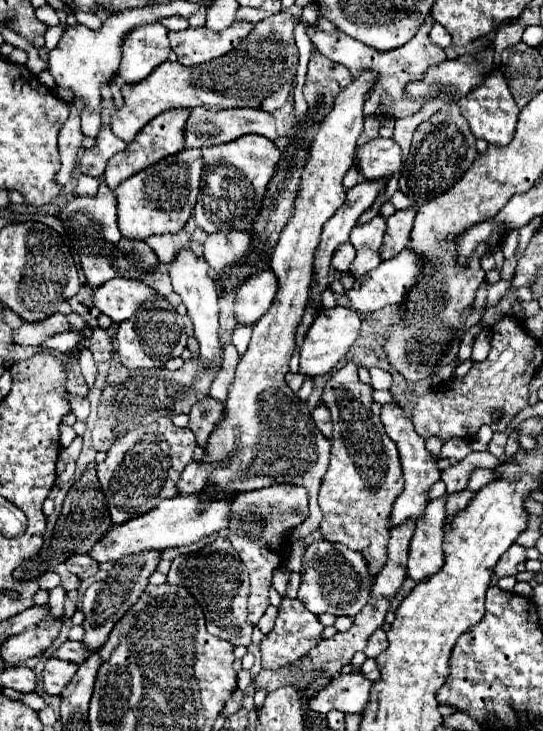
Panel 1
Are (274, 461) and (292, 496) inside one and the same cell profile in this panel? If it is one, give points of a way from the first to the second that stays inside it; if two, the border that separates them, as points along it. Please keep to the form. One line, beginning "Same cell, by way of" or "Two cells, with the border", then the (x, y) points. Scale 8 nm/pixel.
Two cells, with the border (231, 497), (237, 493), (264, 489), (280, 484), (293, 484), (305, 487), (310, 497), (309, 516), (301, 525), (293, 530)

